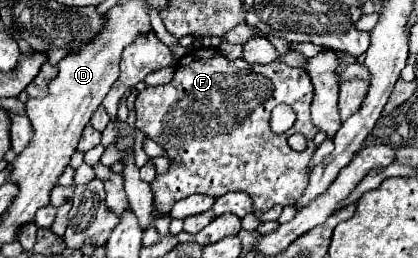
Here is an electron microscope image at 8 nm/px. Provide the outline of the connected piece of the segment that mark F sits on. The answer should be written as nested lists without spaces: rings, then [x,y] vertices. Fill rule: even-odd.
[[[214,47],[194,49],[184,55],[174,71],[174,79],[166,85],[146,87],[136,99],[136,127],[168,151],[172,167],[166,175],[158,175],[152,181],[154,203],[162,215],[168,215],[178,199],[192,193],[204,193],[210,197],[220,197],[228,191],[244,191],[254,201],[254,213],[266,213],[276,203],[292,205],[298,201],[308,187],[308,163],[316,145],[312,143],[318,129],[310,121],[310,103],[314,97],[314,85],[304,69],[288,67],[282,61],[272,61],[268,65],[250,65],[244,59],[228,59]],[[286,103],[298,115],[298,121],[286,133],[274,133],[270,129],[272,109]],[[292,133],[302,133],[308,141],[304,151],[294,151],[286,139]]]

